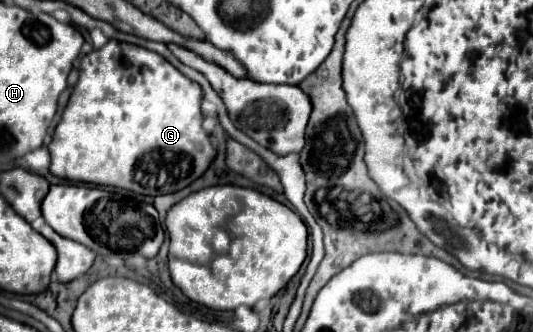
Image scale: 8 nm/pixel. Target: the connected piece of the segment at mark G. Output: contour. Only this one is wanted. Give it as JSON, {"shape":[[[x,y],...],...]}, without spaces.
{"shape":[[[111,39],[111,41],[107,41],[105,47],[101,47],[101,49],[97,49],[97,51],[91,51],[89,55],[85,55],[85,57],[79,61],[79,81],[77,81],[77,85],[73,87],[73,93],[71,93],[71,97],[69,97],[69,103],[67,103],[67,107],[65,107],[65,111],[63,111],[61,129],[59,129],[59,125],[57,125],[55,137],[53,137],[53,141],[49,143],[51,173],[57,175],[57,177],[63,177],[63,179],[71,179],[71,181],[85,181],[85,183],[121,187],[121,189],[127,189],[127,191],[135,191],[135,193],[141,193],[141,195],[153,195],[153,197],[181,191],[181,189],[189,187],[195,179],[199,179],[199,177],[209,169],[209,165],[213,163],[213,159],[217,157],[217,151],[213,149],[213,145],[211,145],[211,141],[209,141],[209,133],[203,129],[201,99],[203,99],[201,87],[199,87],[195,81],[191,81],[189,77],[185,77],[185,75],[183,75],[177,67],[173,67],[169,61],[165,61],[165,57],[161,57],[161,55],[155,53],[155,51],[137,47],[137,45],[133,45],[133,43],[125,43],[125,41]]]}

